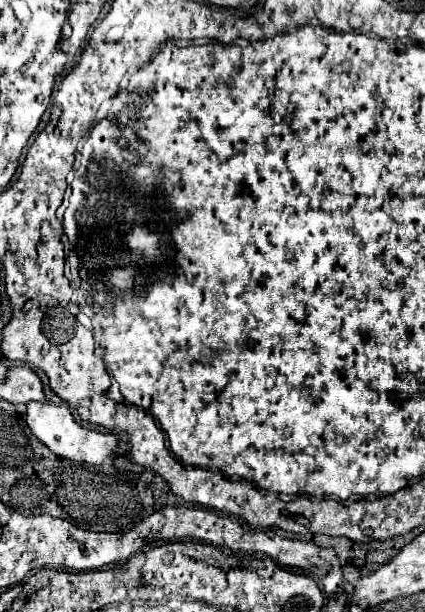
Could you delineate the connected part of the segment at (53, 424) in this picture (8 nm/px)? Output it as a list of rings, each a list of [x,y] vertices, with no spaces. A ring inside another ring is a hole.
[[[30,401],[26,403],[26,423],[30,427],[30,431],[58,457],[76,461],[76,463],[92,463],[98,465],[108,457],[116,455],[120,437],[112,435],[112,433],[102,433],[96,429],[86,429],[82,427],[72,411],[66,405],[56,405],[50,401]]]

